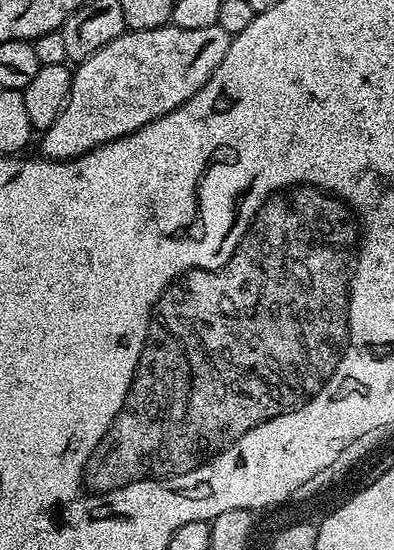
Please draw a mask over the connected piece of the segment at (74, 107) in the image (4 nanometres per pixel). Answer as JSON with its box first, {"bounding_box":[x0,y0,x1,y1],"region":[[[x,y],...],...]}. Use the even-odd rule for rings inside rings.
{"bounding_box":[42,23,232,161],"region":[[[168,23],[149,31],[133,29],[113,39],[113,43],[105,43],[101,51],[74,66],[65,107],[54,123],[42,130],[42,156],[69,161],[181,107],[217,71],[217,63],[229,51],[231,38],[232,34],[220,25],[185,31]]]}

